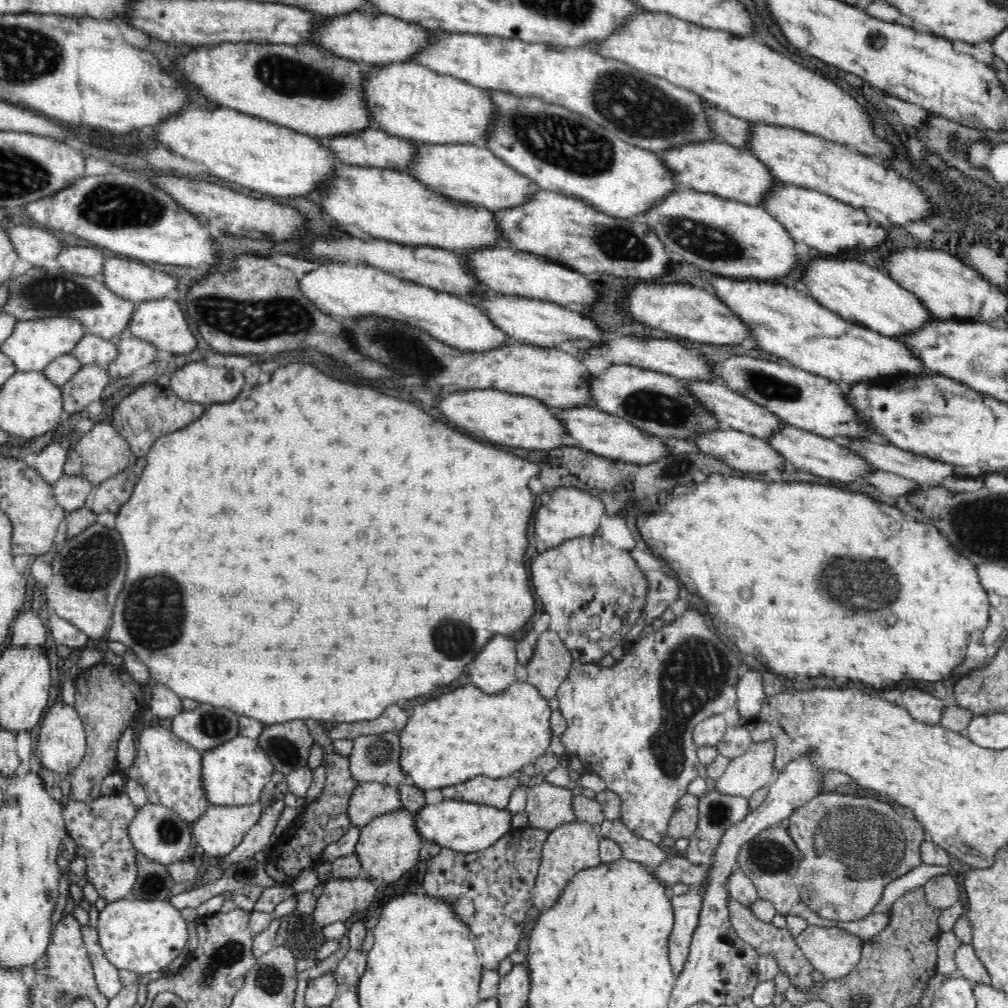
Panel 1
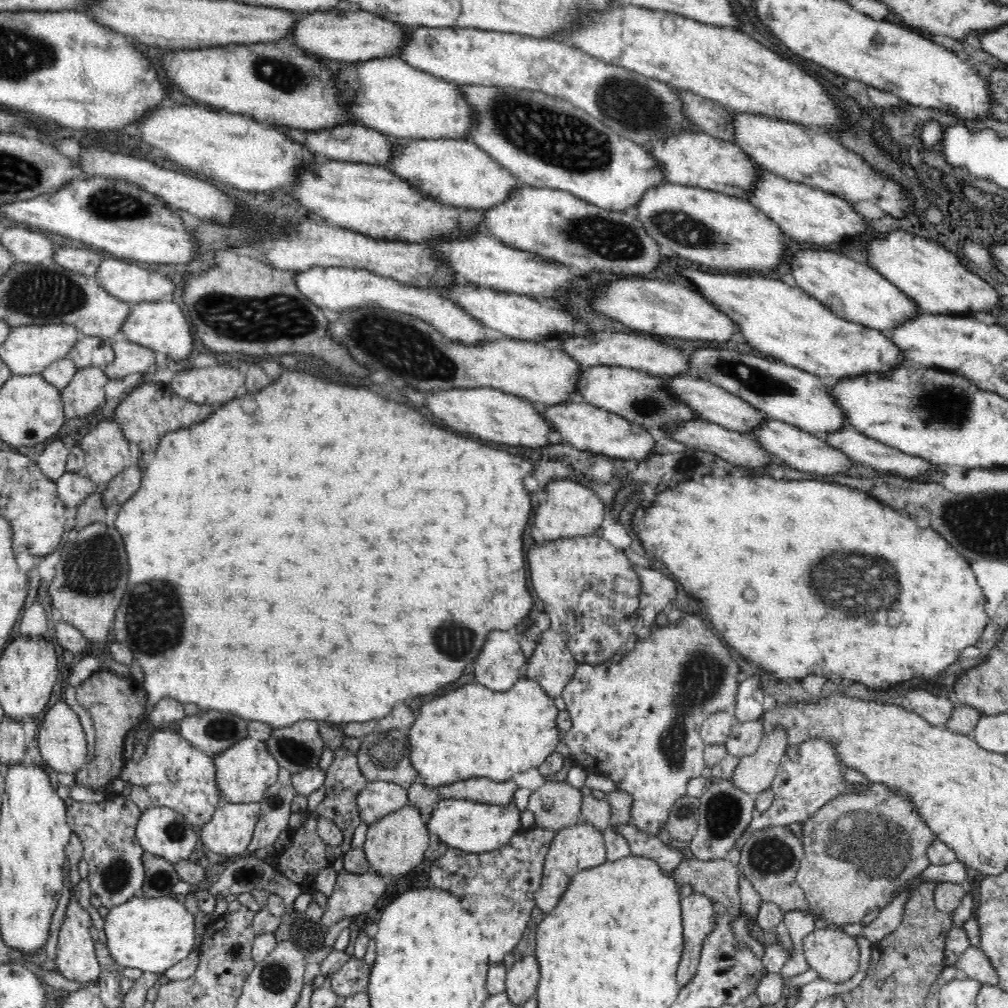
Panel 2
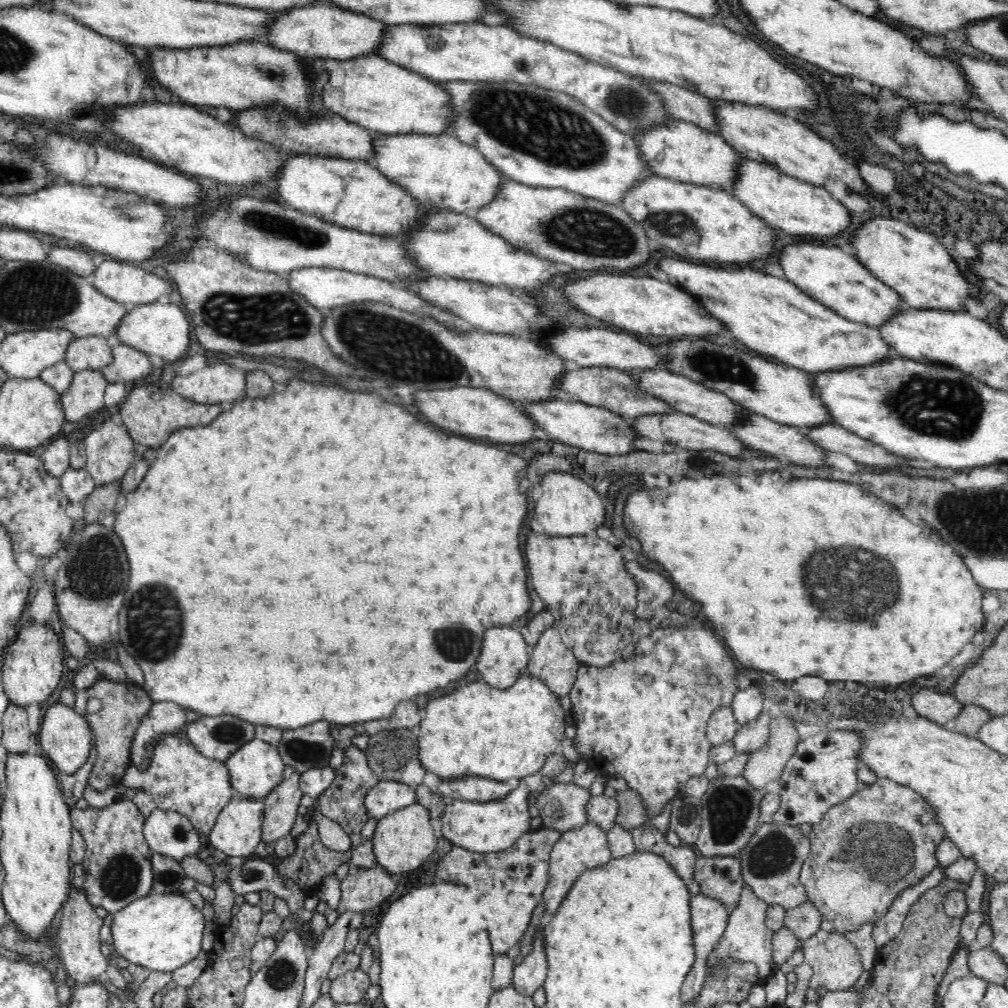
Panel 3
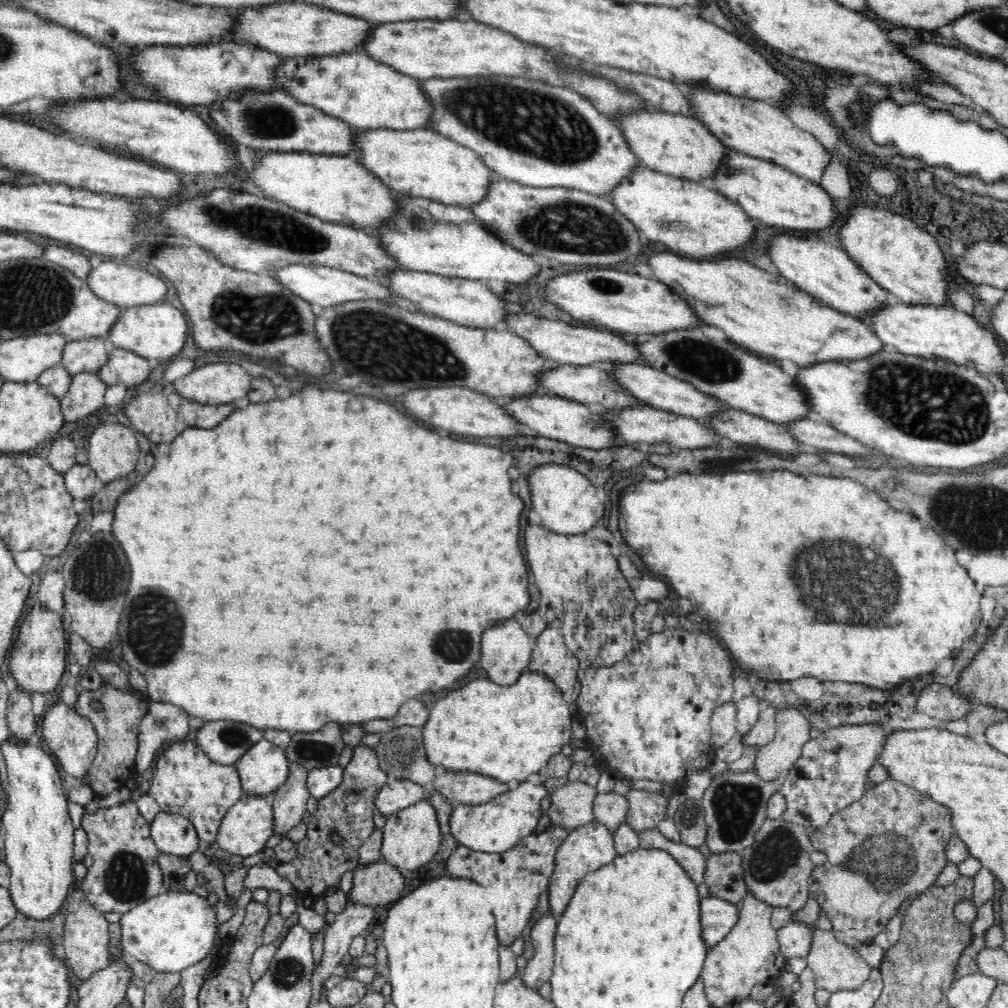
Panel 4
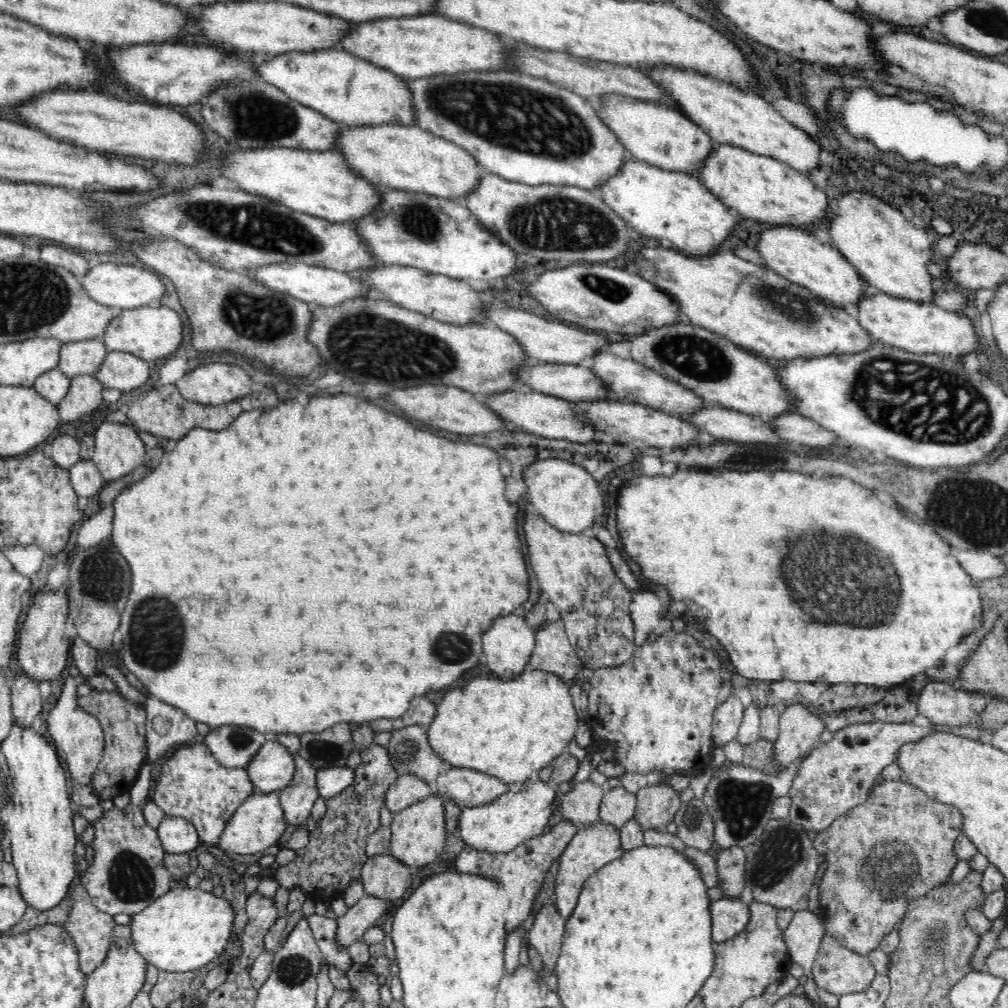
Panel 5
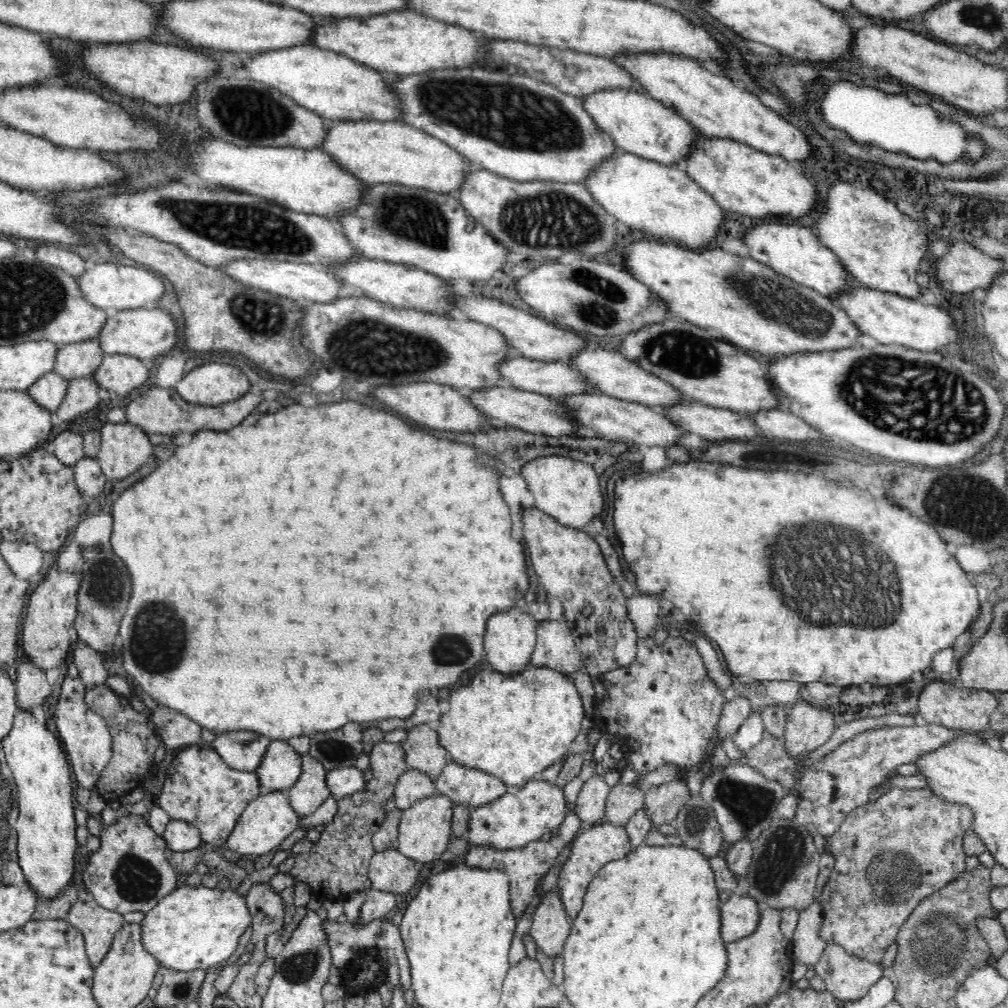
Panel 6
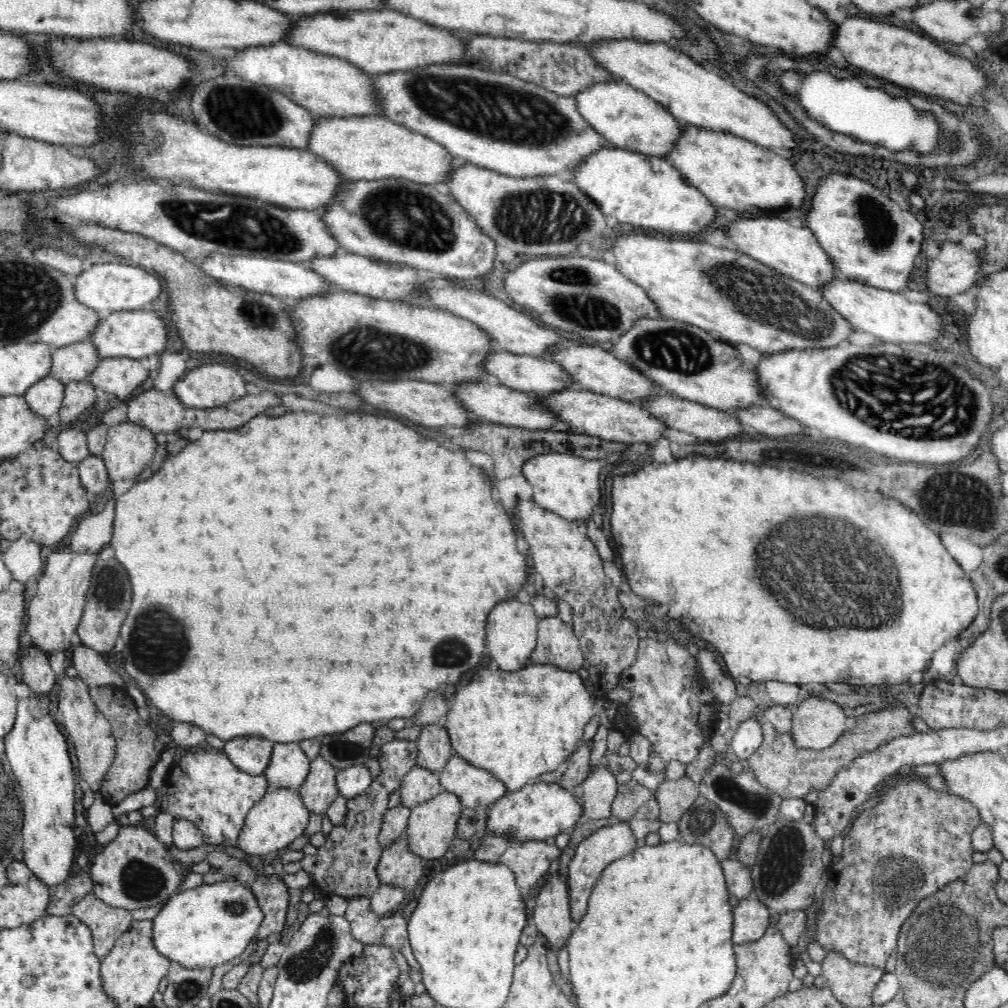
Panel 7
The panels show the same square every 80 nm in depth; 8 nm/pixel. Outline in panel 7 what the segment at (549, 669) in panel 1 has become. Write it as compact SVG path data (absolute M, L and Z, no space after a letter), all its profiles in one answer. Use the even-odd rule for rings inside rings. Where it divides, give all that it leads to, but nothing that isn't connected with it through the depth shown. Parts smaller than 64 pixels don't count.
M560 618L539 620L537 645L530 653L530 663L554 665L563 671L574 672L583 666L583 654L579 650L574 630Z

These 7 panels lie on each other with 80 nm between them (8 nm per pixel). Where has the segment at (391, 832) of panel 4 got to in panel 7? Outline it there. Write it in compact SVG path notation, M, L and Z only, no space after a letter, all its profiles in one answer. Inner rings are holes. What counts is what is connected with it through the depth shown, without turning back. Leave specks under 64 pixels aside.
M442 791L436 798L426 800L410 809L406 831L408 833L409 850L418 855L418 858L430 860L440 858L446 854L450 843L456 839L456 822L462 814L463 804L454 794Z

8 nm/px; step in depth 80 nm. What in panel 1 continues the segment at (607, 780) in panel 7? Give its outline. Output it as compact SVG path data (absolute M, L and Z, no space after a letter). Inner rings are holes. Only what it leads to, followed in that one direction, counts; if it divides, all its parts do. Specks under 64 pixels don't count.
M540 780L527 791L525 811L529 818L528 826L548 832L576 821L572 796L575 796L572 789Z

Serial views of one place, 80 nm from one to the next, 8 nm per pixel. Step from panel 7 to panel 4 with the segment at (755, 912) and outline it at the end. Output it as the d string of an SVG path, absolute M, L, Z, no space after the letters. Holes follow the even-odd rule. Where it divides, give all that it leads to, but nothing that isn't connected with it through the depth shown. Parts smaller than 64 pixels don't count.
M701 897L698 912L703 942L708 950L724 940L738 922L738 906L718 897Z

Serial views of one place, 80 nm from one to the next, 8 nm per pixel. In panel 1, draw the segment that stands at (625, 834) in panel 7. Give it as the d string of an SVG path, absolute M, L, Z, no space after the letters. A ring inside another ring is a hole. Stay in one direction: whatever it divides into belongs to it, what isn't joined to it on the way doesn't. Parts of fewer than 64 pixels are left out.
M578 820L548 831L546 843L542 846L542 858L535 884L530 890L530 898L536 908L540 910L552 908L562 890L578 871L594 868L601 863L599 838L595 826Z

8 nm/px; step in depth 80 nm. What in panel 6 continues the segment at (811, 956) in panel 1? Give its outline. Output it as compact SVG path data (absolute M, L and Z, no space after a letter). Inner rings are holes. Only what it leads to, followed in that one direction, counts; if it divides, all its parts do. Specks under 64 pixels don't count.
M833 942L826 944L814 971L826 983L826 990L843 1002L866 996L870 986L883 977L879 963L850 956L845 948Z

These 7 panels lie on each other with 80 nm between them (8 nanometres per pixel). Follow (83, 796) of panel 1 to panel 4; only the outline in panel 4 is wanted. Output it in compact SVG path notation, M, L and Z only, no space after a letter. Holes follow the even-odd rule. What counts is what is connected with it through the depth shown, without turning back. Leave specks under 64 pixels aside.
M110 684L101 686L100 690L90 692L80 689L78 701L75 703L75 711L90 719L94 725L95 734L98 735L98 746L92 766L89 768L89 786L98 796L110 794L112 790L118 790L130 780L130 775L136 769L136 750L138 750L138 730L143 716L148 712L150 699L146 693L134 690L134 694L118 692L116 687ZM100 702L102 708L94 710L92 705Z

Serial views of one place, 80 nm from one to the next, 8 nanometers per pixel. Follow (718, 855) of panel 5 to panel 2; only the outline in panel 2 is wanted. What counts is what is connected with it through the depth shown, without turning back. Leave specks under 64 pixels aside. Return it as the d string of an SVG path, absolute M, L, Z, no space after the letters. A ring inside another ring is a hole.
M725 859L703 861L682 860L674 872L668 873L679 885L688 883L694 892L705 894L731 917L740 914L741 900L738 878L742 875L738 865Z

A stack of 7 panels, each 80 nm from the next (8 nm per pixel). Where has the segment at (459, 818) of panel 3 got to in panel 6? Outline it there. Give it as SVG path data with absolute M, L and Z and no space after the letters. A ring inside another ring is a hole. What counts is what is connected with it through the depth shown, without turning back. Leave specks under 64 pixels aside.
M537 777L521 785L521 789L515 795L506 793L488 804L471 808L466 839L470 845L492 846L500 851L520 848L548 837L552 830L556 830L562 824L569 813L568 809L562 787Z

